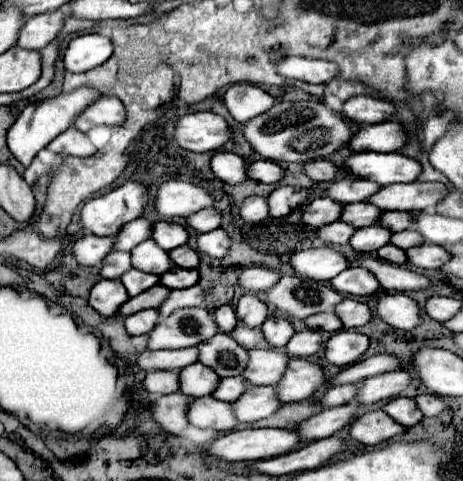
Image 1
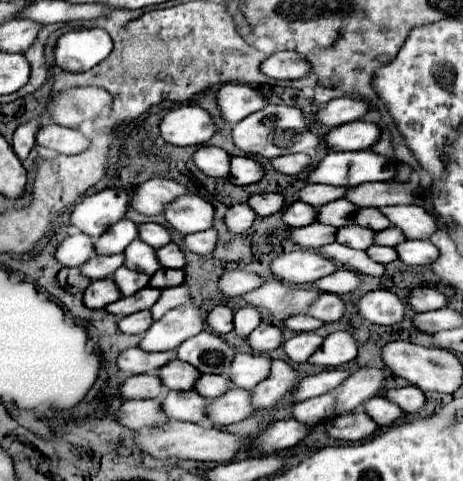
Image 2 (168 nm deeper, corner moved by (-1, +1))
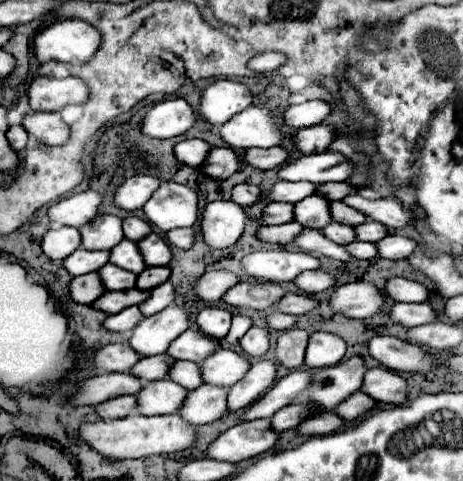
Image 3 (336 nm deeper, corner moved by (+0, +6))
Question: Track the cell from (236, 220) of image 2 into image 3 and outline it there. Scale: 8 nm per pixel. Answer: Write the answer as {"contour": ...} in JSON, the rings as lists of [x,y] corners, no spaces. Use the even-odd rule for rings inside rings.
{"contour":[[[216,200],[208,202],[202,212],[202,238],[210,248],[228,248],[232,246],[242,230],[244,230],[246,216],[238,204],[232,200]]]}

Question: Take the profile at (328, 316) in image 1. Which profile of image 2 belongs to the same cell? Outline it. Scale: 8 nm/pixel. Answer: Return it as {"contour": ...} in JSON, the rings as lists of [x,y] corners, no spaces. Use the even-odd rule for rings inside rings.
{"contour":[[[295,315],[295,317],[289,317],[285,321],[285,327],[293,329],[293,331],[317,331],[321,325],[325,325],[323,321],[311,317],[311,315]]]}

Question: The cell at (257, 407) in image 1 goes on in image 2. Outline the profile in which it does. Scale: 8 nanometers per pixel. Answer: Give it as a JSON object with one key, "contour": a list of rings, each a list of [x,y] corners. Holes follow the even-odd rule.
{"contour":[[[231,387],[225,395],[209,403],[207,417],[213,425],[231,425],[251,417],[255,411],[255,405],[251,405],[251,391]]]}

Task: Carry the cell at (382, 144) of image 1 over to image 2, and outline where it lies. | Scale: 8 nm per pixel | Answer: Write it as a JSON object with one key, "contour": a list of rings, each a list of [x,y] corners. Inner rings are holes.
{"contour":[[[353,121],[331,129],[325,141],[331,151],[361,151],[361,149],[371,149],[371,145],[379,141],[379,137],[381,131],[377,123]]]}

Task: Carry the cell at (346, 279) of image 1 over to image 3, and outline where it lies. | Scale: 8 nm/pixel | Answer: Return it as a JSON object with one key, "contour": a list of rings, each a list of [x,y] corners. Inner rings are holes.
{"contour":[[[312,270],[312,272],[302,272],[294,284],[304,292],[304,294],[318,294],[334,286],[334,276],[324,272],[324,270]]]}

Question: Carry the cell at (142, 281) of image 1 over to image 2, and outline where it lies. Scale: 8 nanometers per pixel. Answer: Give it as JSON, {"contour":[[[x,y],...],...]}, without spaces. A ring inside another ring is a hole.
{"contour":[[[121,267],[121,269],[117,269],[117,271],[113,273],[113,281],[117,283],[117,287],[121,289],[121,293],[123,293],[125,297],[129,297],[129,295],[137,293],[139,289],[147,287],[147,285],[149,285],[149,279],[151,279],[151,277],[149,277],[147,273],[131,271],[131,269],[127,269],[127,267]]]}

